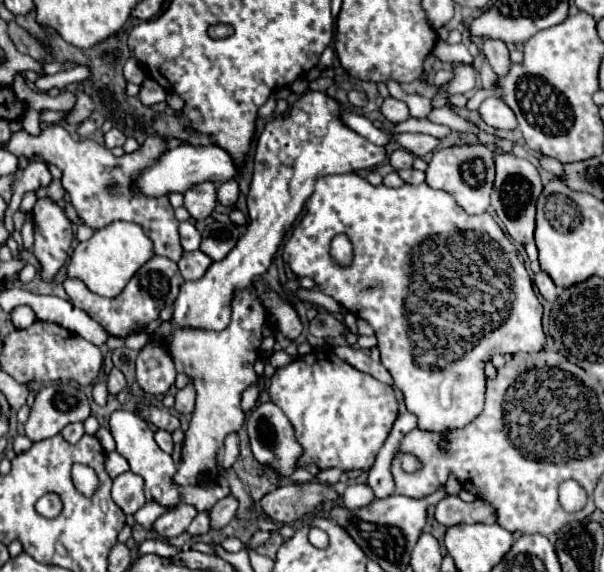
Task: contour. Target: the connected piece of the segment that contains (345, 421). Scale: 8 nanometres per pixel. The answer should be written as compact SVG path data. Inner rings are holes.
M313 350L297 356L285 368L277 368L269 384L269 394L273 404L287 414L305 450L299 466L317 464L321 470L369 470L397 418L393 388L355 370L331 350Z

